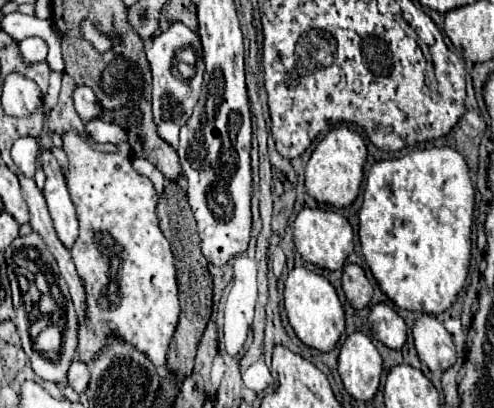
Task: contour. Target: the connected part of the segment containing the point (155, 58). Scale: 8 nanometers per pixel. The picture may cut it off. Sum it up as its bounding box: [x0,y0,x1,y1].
[147,21,205,147]

